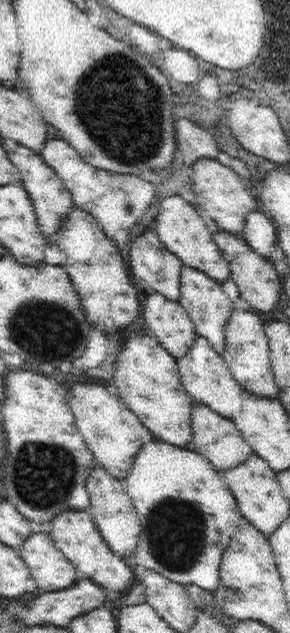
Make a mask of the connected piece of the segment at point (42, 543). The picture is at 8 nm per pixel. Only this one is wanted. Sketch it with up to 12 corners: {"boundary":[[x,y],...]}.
{"boundary":[[32,532],[18,550],[40,591],[64,591],[76,570],[52,535]]}

